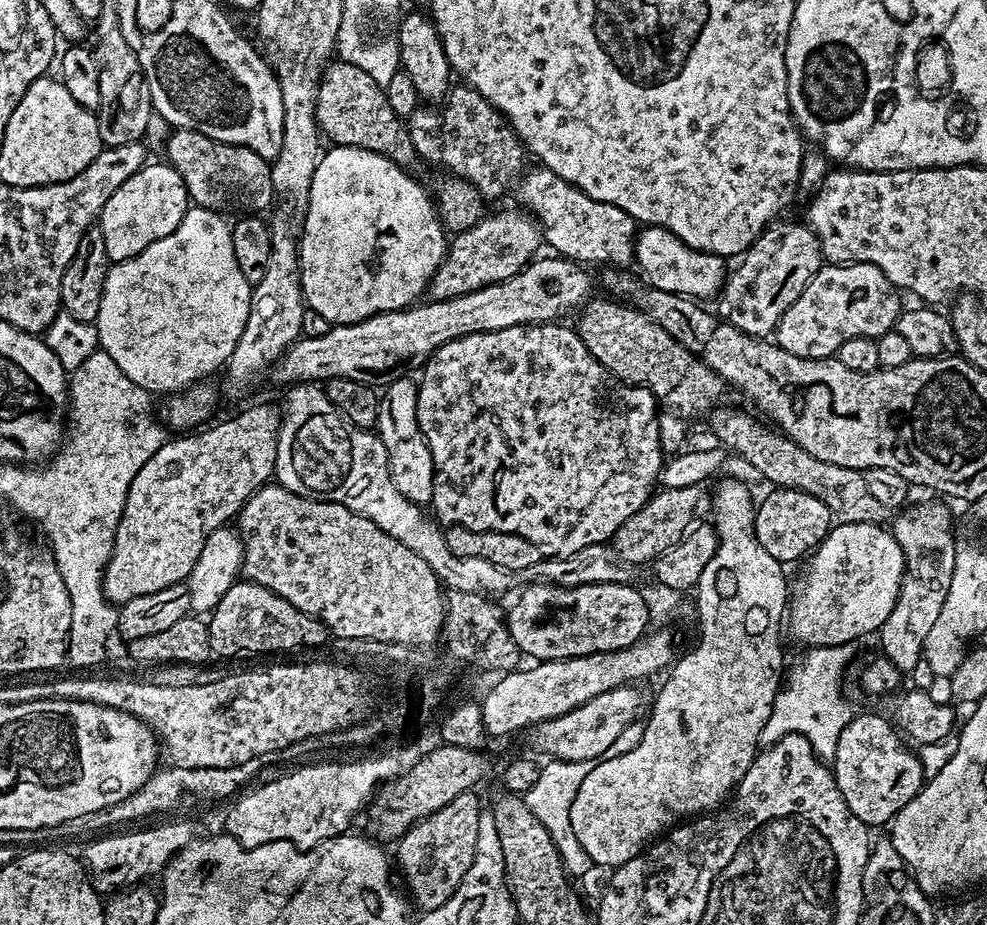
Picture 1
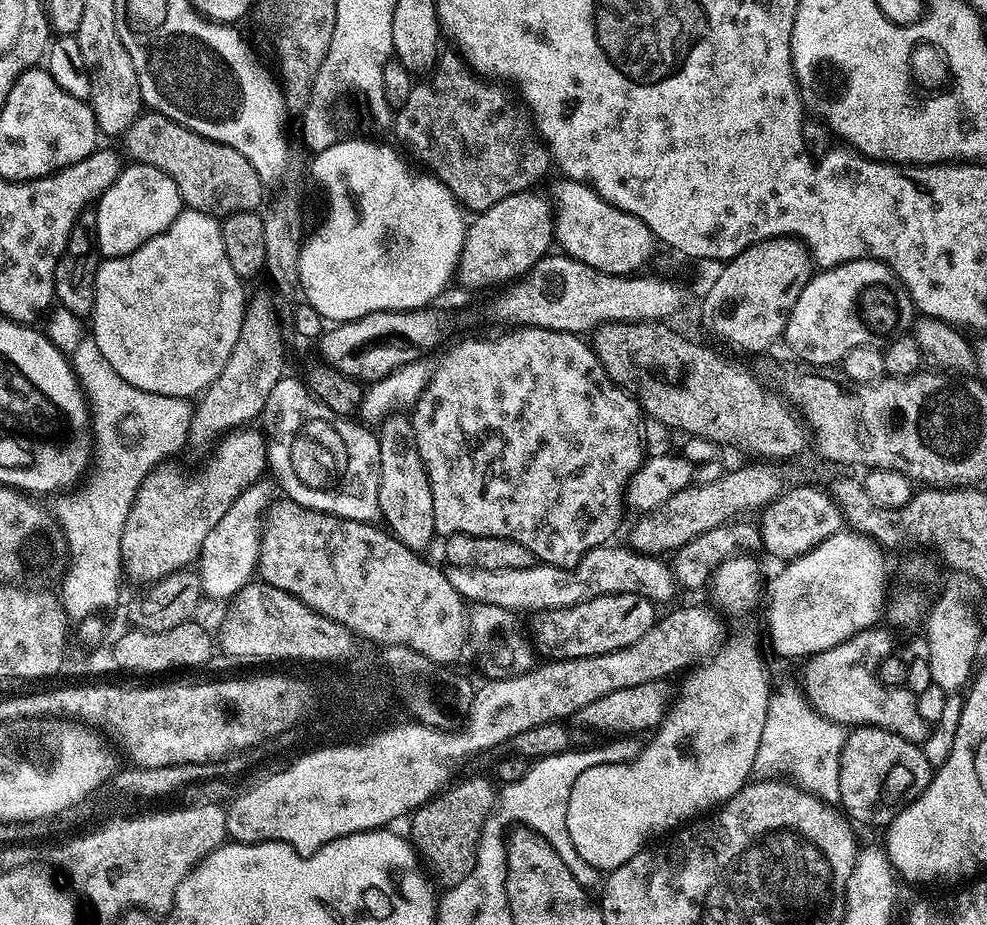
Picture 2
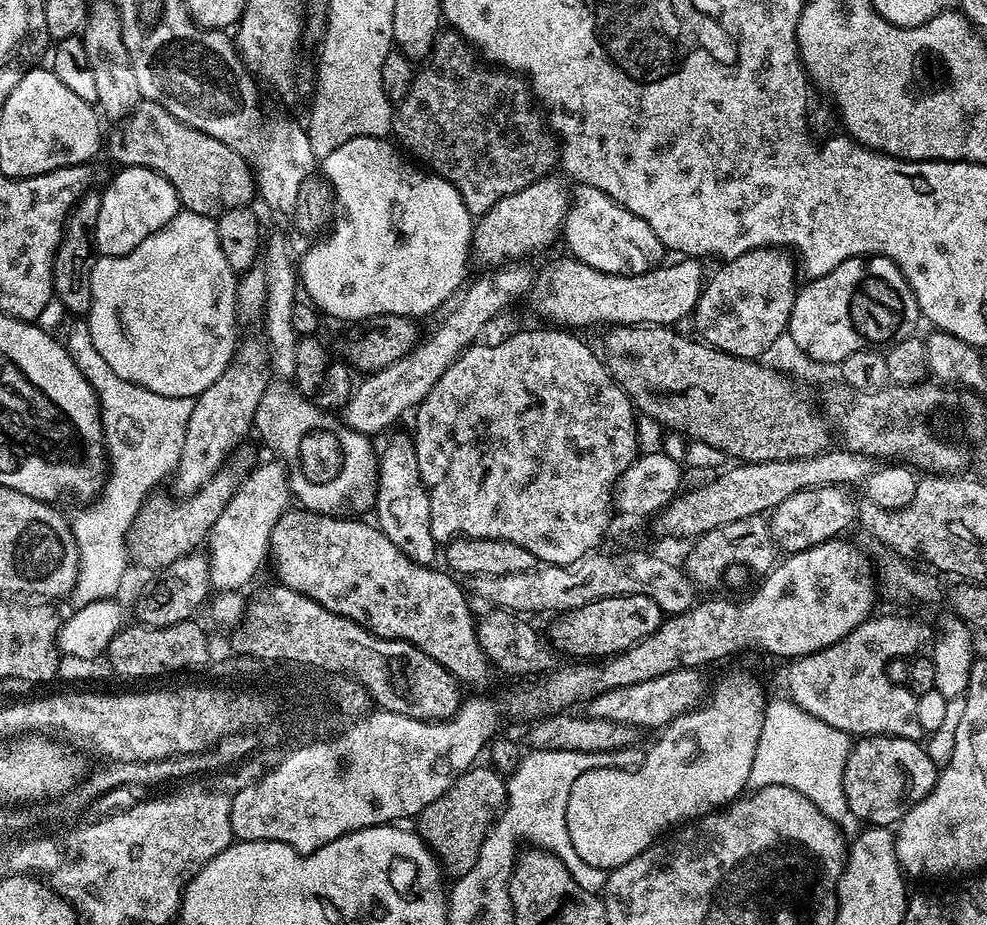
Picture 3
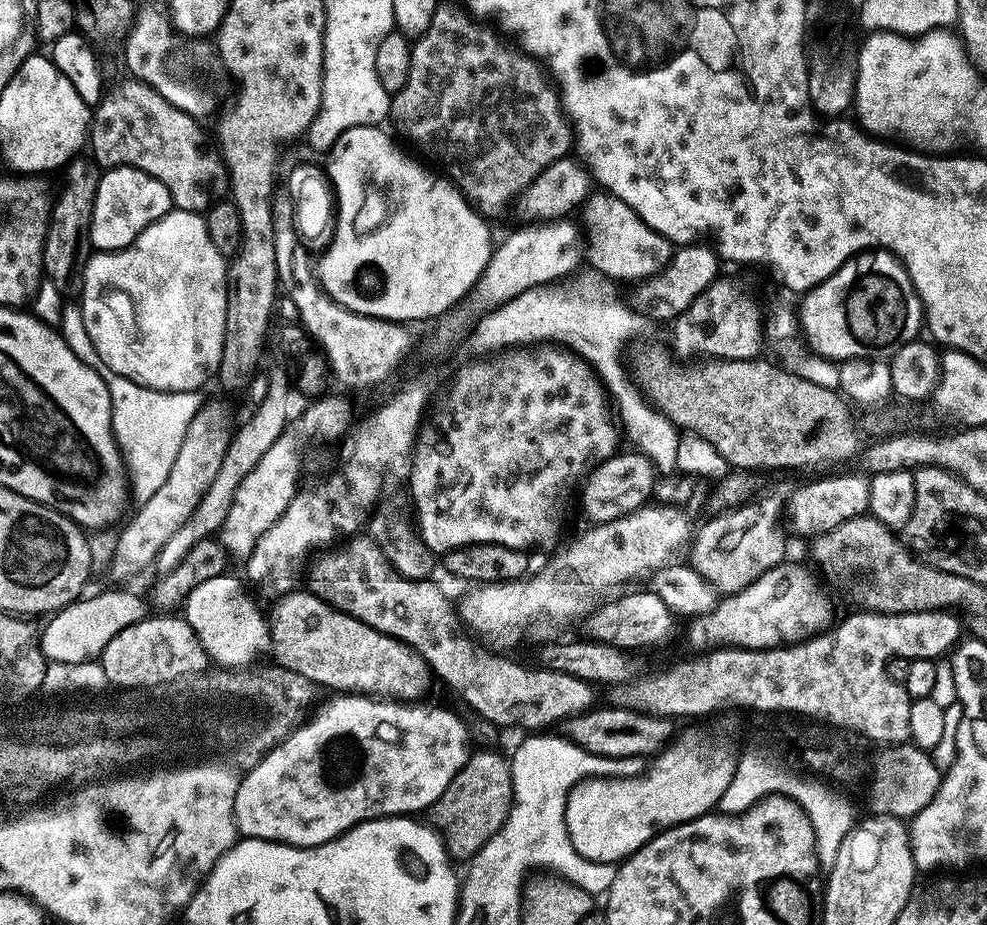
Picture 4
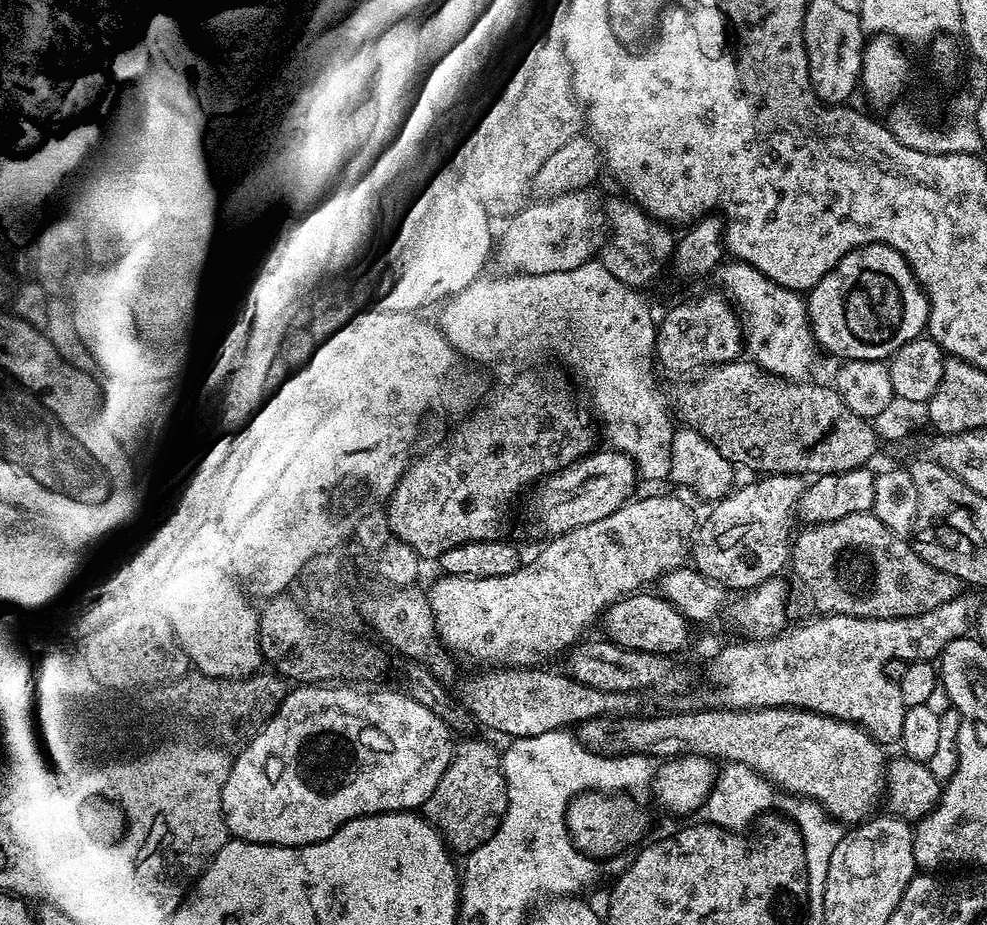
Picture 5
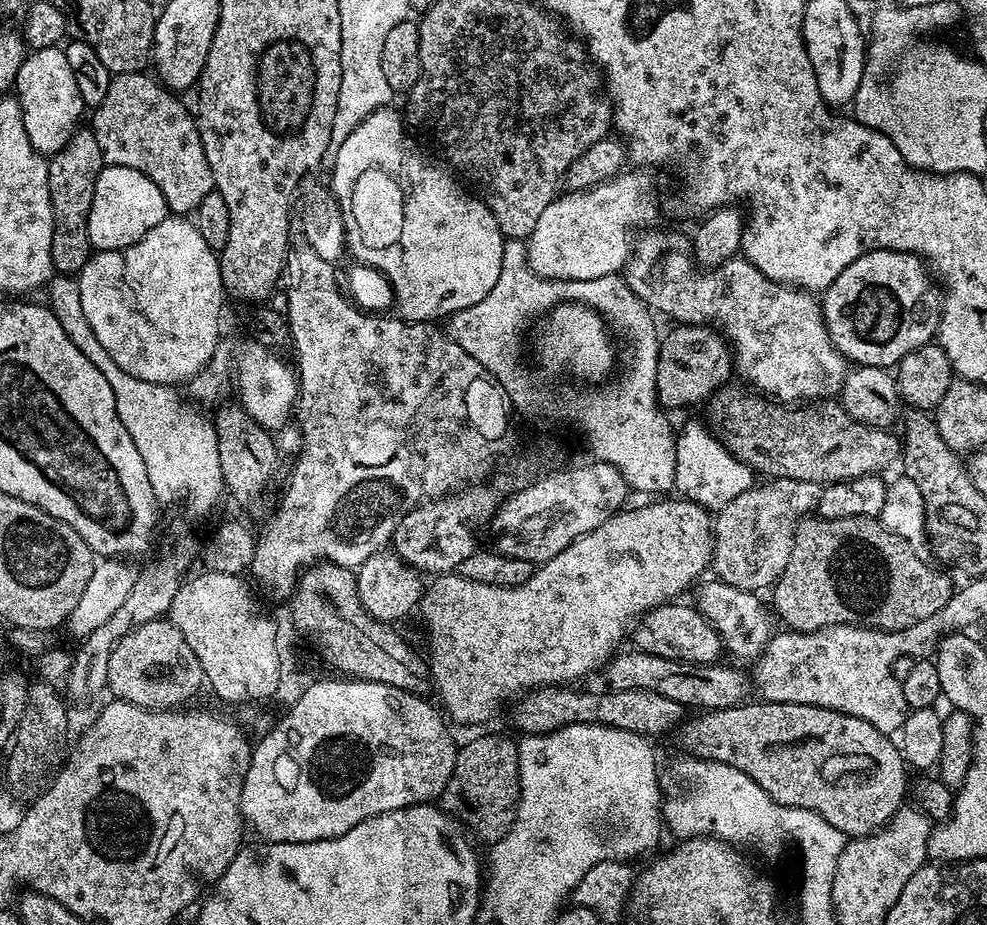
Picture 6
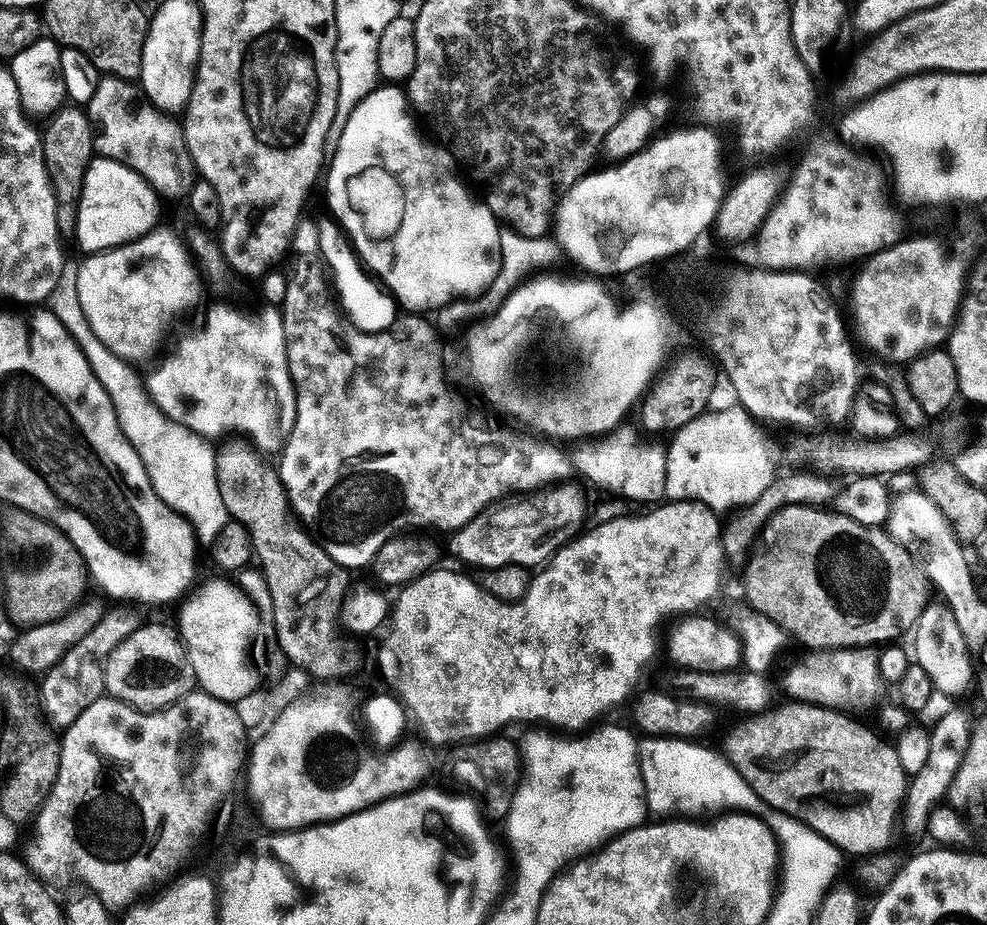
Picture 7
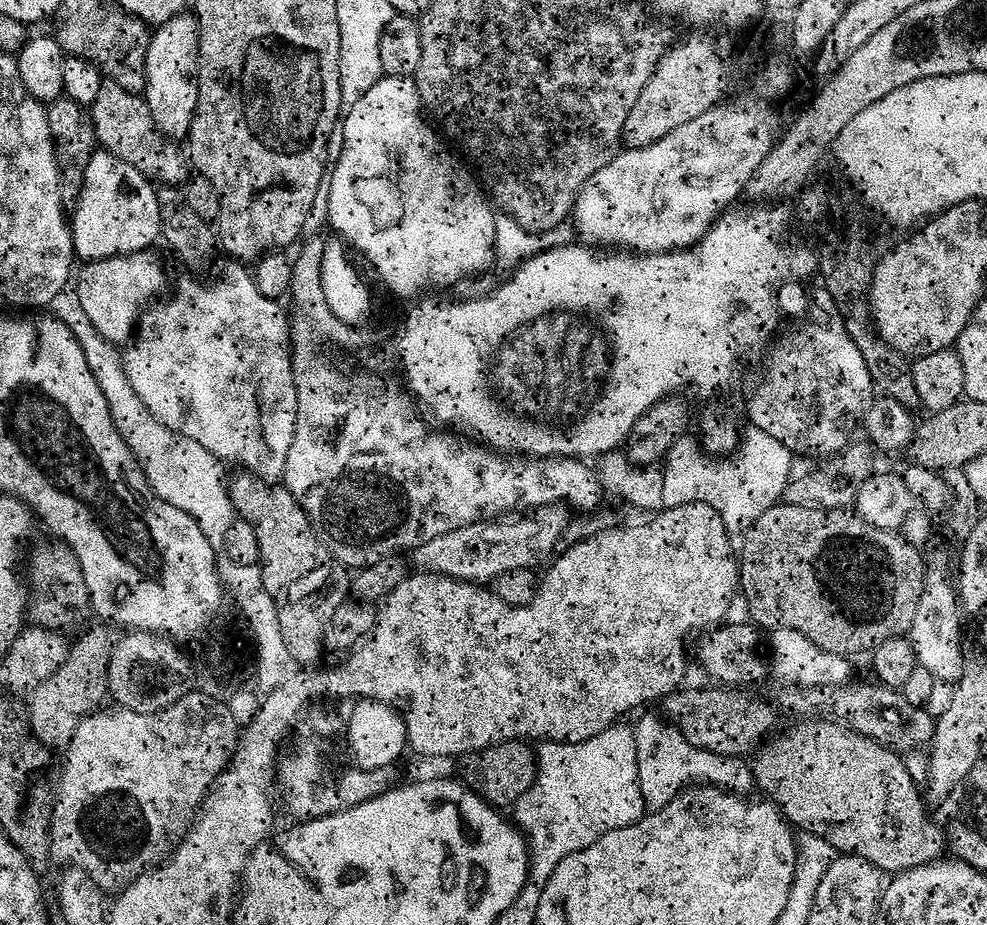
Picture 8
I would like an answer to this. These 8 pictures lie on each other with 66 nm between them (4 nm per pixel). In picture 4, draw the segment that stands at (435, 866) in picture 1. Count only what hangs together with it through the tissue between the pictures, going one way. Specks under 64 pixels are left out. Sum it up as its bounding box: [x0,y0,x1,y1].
[426,751,512,861]

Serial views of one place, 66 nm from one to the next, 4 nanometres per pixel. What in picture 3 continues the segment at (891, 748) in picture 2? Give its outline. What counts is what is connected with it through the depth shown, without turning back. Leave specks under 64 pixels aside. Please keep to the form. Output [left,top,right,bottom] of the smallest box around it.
[844,736,938,826]

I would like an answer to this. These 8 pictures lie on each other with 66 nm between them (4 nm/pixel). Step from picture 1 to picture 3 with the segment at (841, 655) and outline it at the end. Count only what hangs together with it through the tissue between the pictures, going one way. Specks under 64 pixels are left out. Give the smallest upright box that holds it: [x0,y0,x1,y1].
[748,698,860,836]

